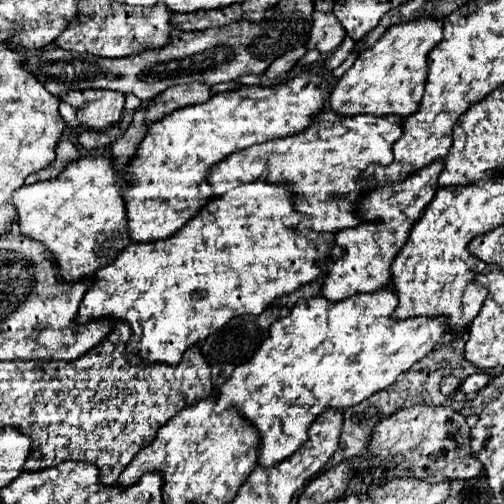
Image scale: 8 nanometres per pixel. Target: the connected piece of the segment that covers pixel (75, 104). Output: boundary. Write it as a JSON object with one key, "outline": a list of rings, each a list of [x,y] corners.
{"outline":[[[84,90],[84,92],[64,92],[60,96],[62,102],[70,104],[78,118],[82,120],[82,126],[102,130],[110,124],[116,124],[122,116],[126,96],[122,92],[106,92],[106,90]]]}

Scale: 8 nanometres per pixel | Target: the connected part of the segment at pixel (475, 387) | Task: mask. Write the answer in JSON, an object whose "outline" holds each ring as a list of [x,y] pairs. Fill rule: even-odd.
{"outline":[[[476,373],[466,378],[464,383],[458,388],[458,391],[465,395],[472,392],[478,392],[487,385],[488,381],[489,374]]]}

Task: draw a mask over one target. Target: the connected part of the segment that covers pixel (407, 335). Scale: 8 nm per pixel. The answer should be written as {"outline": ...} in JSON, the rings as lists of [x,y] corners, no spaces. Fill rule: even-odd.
{"outline":[[[384,288],[384,292],[374,292],[372,296],[350,296],[340,304],[326,302],[322,296],[308,300],[302,298],[286,318],[280,318],[272,324],[268,338],[262,342],[252,360],[248,364],[240,364],[240,368],[232,372],[220,390],[216,390],[214,404],[218,414],[226,408],[236,408],[254,428],[258,428],[258,466],[272,468],[290,458],[308,440],[310,424],[324,410],[346,410],[392,386],[396,378],[414,362],[448,340],[444,318],[418,316],[408,320],[392,320],[390,314],[396,306],[398,296],[392,292],[392,288]]]}

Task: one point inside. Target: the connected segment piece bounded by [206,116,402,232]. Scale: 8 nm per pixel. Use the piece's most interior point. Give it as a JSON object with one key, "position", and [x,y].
{"position":[319,165]}

